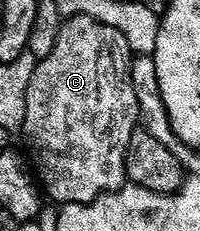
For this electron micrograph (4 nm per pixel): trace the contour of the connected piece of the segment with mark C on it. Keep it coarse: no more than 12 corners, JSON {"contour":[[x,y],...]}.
{"contour":[[59,25],[20,137],[49,201],[126,182],[112,28]]}

